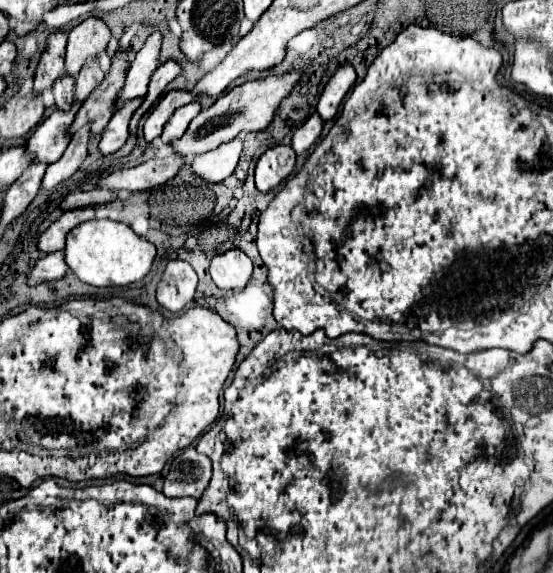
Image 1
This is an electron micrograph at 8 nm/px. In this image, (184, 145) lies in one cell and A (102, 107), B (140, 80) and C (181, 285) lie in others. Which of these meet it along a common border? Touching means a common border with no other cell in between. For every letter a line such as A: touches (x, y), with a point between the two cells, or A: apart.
A: apart
B: apart
C: apart

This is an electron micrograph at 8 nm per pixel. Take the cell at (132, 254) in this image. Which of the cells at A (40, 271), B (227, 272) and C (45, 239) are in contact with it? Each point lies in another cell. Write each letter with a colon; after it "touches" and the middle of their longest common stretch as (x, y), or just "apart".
A: touches (65, 260)
B: apart
C: touches (73, 228)

